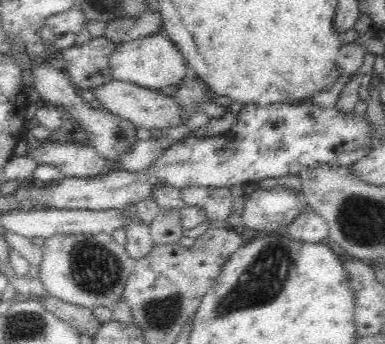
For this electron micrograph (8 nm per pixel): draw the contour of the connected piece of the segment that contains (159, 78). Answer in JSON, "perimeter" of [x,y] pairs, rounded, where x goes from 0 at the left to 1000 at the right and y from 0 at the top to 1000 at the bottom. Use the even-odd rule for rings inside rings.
{"perimeter":[[[416,96],[301,131],[283,195],[296,233],[405,265],[468,244],[491,209],[478,163],[462,148],[452,122]]]}

